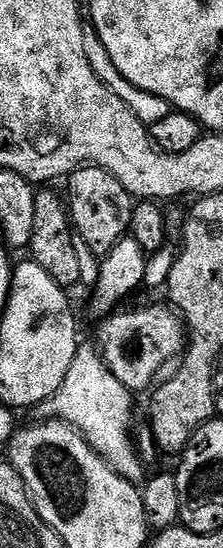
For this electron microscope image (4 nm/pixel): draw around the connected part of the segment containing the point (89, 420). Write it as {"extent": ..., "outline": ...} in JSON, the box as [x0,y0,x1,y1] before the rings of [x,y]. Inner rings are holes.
{"extent":[37,345,143,484],"outline":[[[79,345],[78,355],[72,360],[72,368],[68,368],[68,376],[64,376],[64,384],[47,402],[37,407],[37,417],[42,420],[66,422],[81,432],[84,440],[98,453],[105,462],[120,476],[138,484],[143,481],[142,465],[135,439],[130,438],[130,425],[134,422],[135,395],[104,364],[101,354],[93,345]]]}

